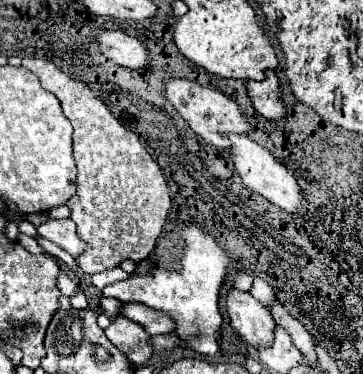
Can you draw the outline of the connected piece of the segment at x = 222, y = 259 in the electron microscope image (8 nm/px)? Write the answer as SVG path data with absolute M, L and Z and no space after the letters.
M197 226L177 228L179 236L185 240L185 254L181 260L181 270L155 270L145 276L129 276L127 280L109 284L103 288L103 296L115 296L119 302L143 302L151 308L165 310L177 320L175 334L187 342L187 346L205 356L215 356L219 352L217 332L221 326L219 314L219 288L223 278L231 270L231 260L225 250L221 250L215 240Z

